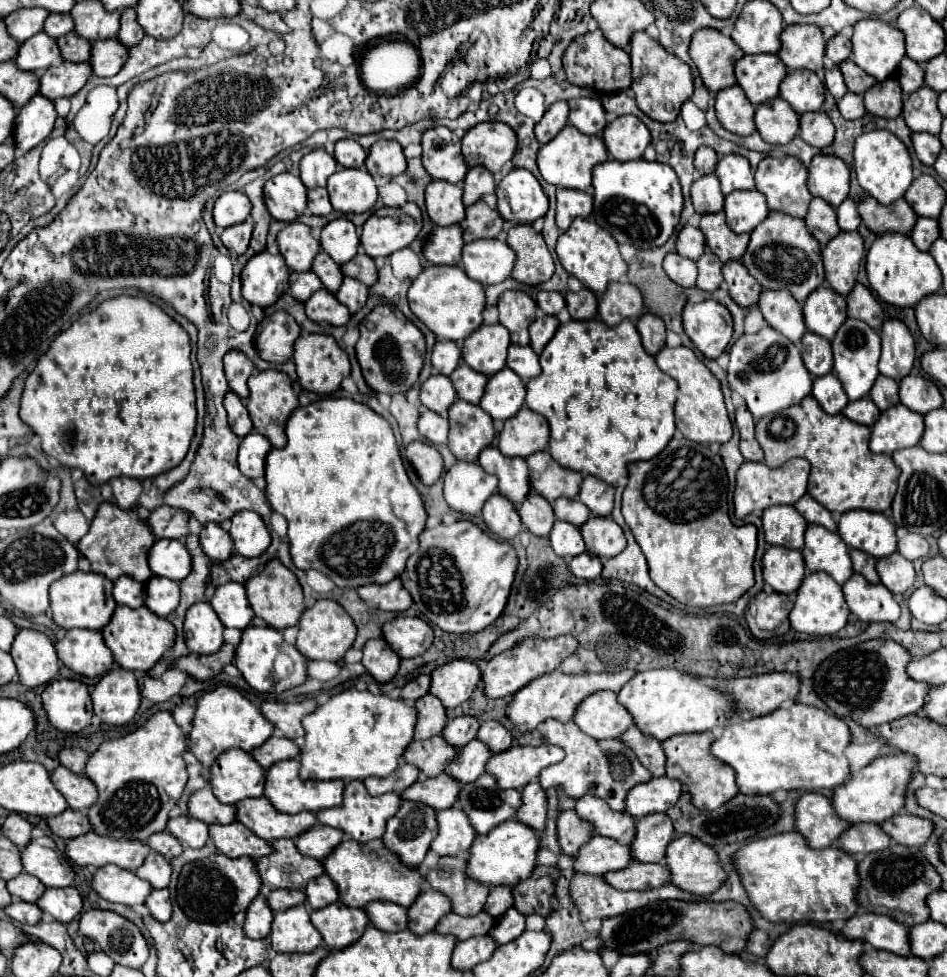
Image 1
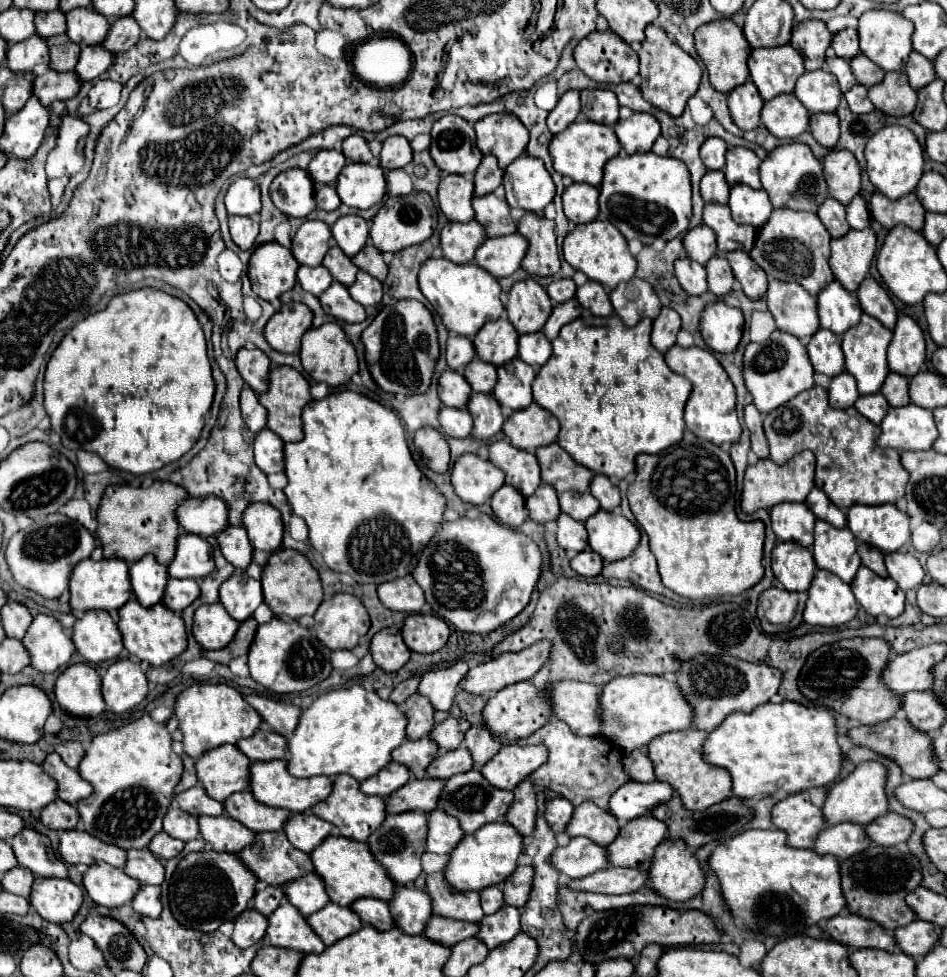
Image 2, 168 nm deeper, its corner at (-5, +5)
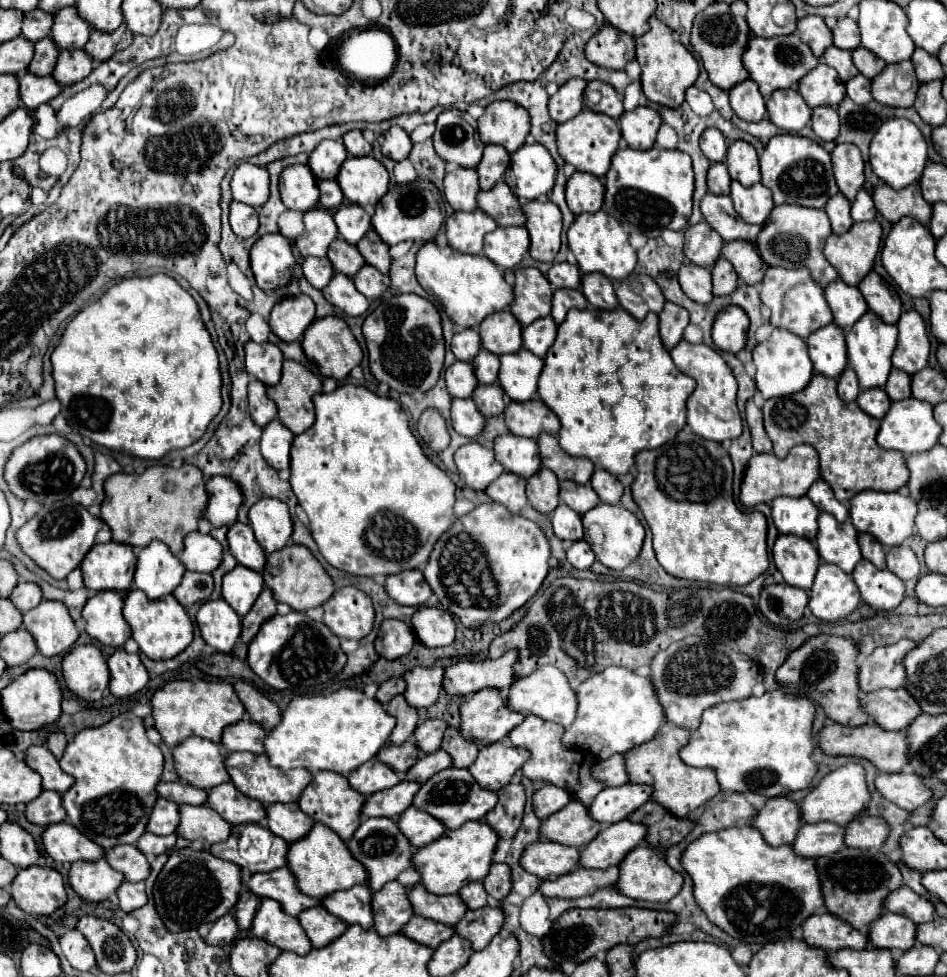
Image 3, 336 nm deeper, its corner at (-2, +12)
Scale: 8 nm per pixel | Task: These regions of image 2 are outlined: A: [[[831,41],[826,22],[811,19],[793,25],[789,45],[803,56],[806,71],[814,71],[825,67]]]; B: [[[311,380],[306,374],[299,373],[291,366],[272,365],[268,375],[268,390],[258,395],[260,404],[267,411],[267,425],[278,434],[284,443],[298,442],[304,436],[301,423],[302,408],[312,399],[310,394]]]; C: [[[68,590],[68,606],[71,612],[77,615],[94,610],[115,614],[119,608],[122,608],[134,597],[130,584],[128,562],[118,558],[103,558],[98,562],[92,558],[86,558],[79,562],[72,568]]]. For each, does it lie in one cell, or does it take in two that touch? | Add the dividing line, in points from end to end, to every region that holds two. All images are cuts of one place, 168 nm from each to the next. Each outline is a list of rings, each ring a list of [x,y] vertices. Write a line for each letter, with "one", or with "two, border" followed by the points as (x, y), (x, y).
A: one
B: one
C: one

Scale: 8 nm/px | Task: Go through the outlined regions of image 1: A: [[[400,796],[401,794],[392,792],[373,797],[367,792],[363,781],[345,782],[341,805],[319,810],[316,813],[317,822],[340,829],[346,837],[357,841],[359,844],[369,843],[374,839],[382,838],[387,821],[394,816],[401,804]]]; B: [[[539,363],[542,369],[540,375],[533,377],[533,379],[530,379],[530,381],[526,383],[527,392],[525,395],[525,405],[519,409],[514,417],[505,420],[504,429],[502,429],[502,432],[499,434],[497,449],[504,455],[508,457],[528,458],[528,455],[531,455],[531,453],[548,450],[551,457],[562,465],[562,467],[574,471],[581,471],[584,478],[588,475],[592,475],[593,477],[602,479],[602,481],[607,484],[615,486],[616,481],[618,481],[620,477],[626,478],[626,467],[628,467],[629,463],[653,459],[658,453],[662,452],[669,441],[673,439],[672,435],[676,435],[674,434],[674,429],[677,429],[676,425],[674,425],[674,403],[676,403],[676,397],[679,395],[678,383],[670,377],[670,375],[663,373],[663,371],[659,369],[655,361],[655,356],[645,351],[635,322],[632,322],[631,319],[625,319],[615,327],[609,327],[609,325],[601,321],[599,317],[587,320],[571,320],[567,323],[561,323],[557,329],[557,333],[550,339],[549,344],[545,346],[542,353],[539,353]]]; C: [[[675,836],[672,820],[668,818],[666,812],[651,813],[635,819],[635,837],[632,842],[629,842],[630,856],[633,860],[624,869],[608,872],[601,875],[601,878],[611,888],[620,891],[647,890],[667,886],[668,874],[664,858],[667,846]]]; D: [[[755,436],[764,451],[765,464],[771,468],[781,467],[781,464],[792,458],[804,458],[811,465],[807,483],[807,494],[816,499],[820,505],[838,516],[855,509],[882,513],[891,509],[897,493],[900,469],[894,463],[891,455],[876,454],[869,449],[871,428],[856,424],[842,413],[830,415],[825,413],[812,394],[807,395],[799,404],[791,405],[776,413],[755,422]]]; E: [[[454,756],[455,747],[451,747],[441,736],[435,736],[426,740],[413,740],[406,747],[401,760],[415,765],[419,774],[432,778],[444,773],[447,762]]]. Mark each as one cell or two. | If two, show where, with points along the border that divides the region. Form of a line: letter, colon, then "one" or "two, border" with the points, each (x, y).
A: one
B: two, border (525, 405), (541, 414), (547, 420), (549, 428), (547, 449)
C: two, border (633, 860), (639, 863), (663, 863)
D: one
E: one

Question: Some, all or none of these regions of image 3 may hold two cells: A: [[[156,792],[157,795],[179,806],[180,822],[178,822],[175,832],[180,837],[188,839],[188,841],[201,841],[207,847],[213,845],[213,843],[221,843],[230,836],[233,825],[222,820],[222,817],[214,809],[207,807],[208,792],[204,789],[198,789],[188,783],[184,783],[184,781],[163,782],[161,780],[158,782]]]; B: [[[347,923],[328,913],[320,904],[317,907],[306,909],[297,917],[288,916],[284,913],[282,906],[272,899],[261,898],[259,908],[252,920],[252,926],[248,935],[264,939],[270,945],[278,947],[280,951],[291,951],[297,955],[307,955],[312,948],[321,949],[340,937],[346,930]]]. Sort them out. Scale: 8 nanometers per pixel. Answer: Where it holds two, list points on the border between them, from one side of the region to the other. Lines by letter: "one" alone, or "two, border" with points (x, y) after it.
A: two, border (205, 804), (183, 803), (178, 805)
B: two, border (297, 917), (296, 920), (312, 947)

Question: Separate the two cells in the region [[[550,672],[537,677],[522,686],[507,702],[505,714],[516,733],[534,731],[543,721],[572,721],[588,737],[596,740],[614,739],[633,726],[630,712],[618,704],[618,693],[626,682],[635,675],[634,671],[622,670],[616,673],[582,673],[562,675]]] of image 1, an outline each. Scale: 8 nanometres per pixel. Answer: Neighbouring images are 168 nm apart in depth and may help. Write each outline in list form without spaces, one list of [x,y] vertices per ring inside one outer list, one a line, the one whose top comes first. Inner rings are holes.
[[[622,670],[616,673],[582,673],[582,675],[562,675],[562,672],[550,672],[543,677],[537,677],[522,686],[511,696],[511,701],[507,702],[505,714],[507,720],[511,721],[511,726],[516,733],[524,734],[534,731],[543,721],[558,720],[567,722],[572,720],[579,702],[588,697],[594,691],[610,690],[619,693],[626,682],[635,675],[634,671]]]
[[[610,690],[594,691],[583,698],[571,721],[596,740],[617,738],[633,726],[630,712],[618,704],[618,694]]]

